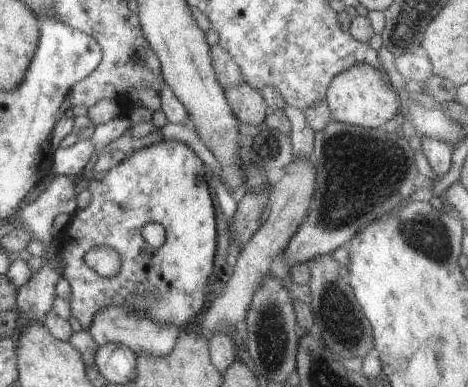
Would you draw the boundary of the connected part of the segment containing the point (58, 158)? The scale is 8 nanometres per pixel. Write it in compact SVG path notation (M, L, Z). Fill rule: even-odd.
M92 138L80 139L69 148L60 148L53 152L52 172L56 175L64 174L64 176L76 176L82 169L90 156L96 152Z

